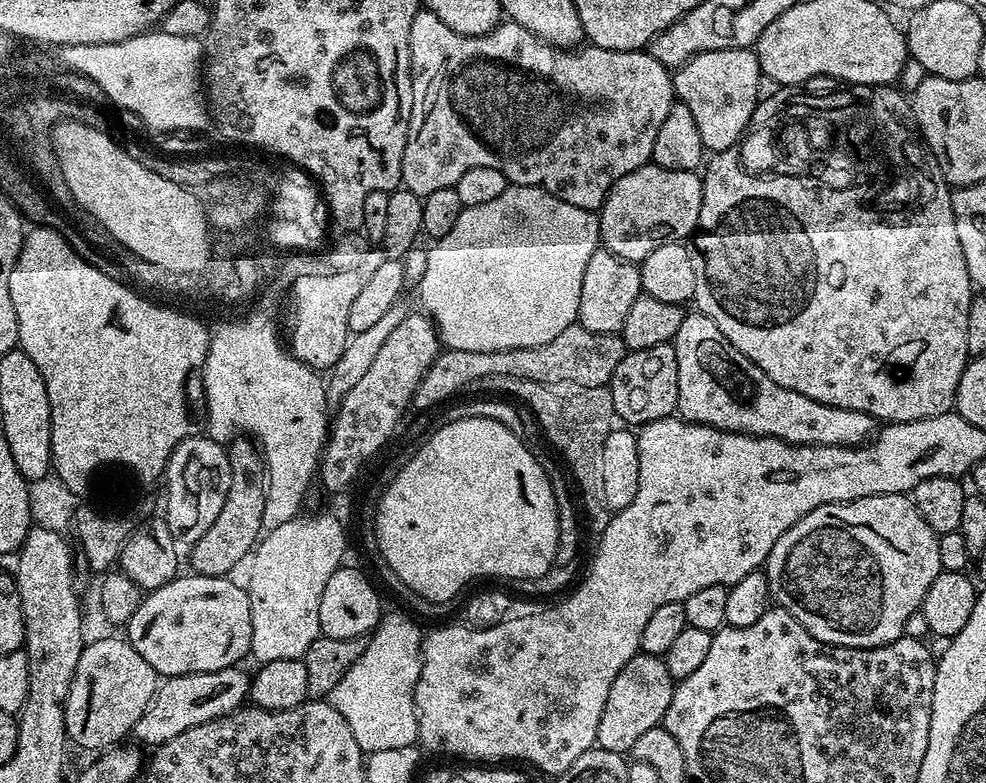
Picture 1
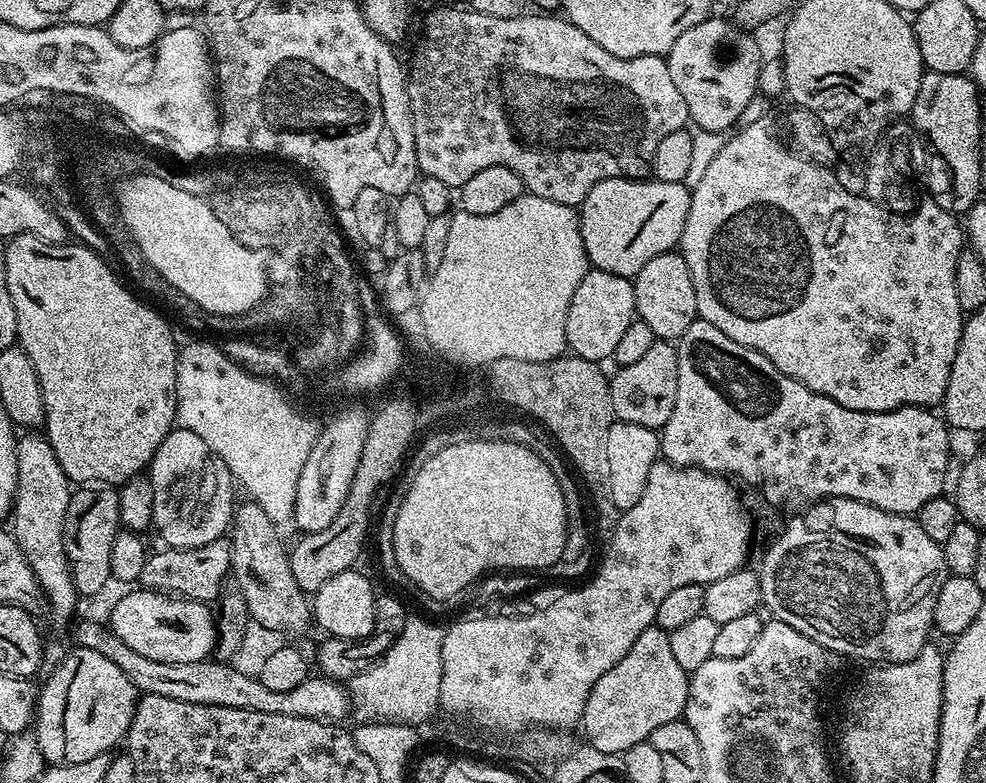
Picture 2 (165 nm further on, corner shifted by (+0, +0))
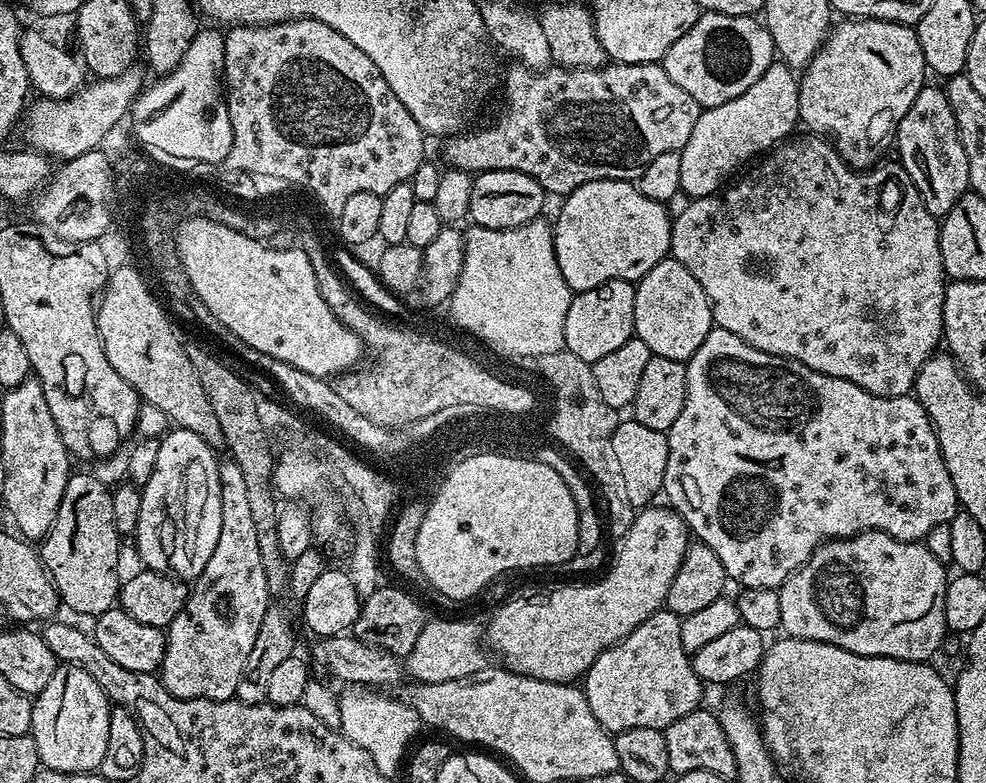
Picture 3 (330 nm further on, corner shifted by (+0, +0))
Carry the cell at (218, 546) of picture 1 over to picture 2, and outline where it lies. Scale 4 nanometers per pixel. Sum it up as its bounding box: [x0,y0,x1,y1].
[139,538,232,602]

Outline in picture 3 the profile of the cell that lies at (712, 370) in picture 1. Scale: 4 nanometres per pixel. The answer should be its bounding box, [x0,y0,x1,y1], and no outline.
[662,326,958,590]

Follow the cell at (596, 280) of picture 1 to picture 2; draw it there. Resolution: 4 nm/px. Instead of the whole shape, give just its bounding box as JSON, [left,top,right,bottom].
[564,267,637,362]

